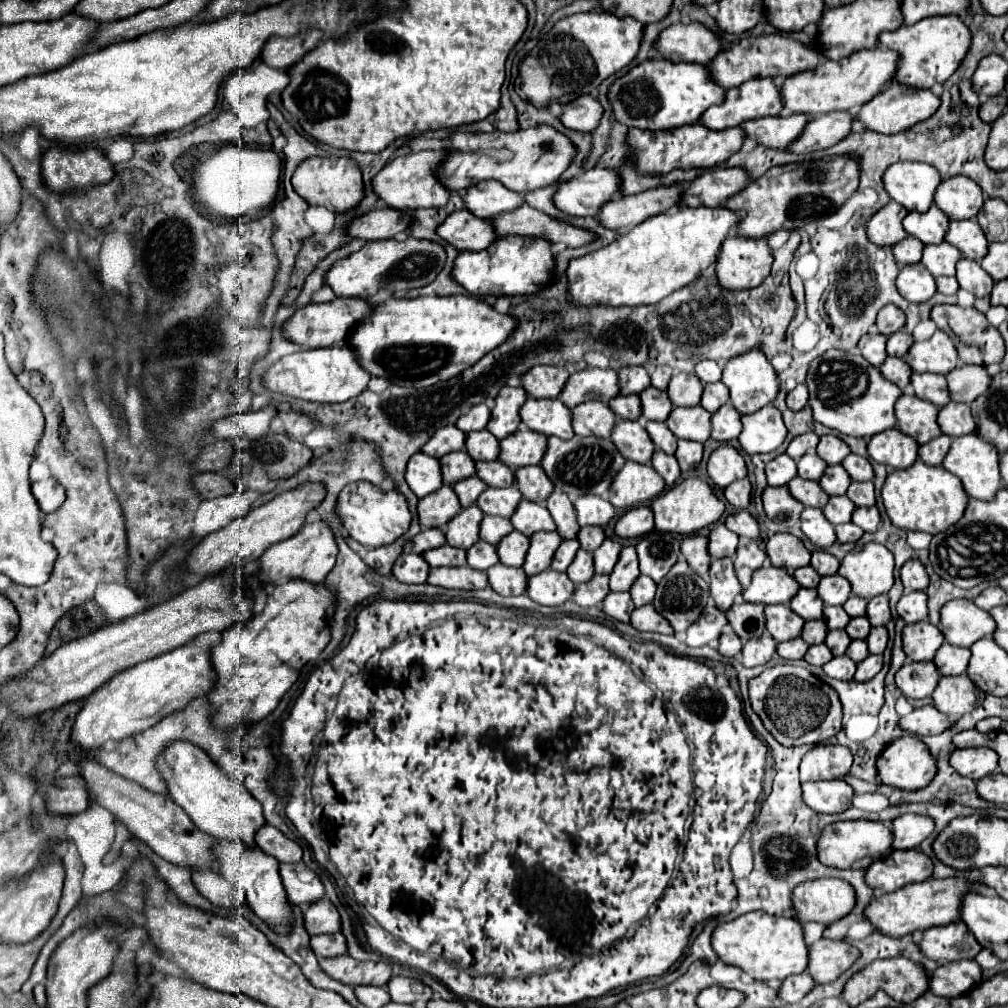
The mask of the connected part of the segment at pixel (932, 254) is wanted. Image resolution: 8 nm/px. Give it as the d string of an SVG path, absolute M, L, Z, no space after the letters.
M943 242L937 246L925 246L921 264L935 276L955 276L955 264L963 258L963 254L951 244Z

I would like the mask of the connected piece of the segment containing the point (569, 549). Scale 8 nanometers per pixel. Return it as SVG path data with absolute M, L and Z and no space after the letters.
M563 540L561 546L557 548L557 554L555 554L553 562L551 562L551 570L565 572L567 566L573 562L577 550L579 550L579 542L577 540Z

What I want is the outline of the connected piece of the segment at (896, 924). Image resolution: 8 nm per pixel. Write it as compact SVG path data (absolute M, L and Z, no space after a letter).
M945 878L945 880L927 880L927 882L913 882L909 886L903 886L895 890L893 894L881 894L875 896L869 906L865 906L865 920L871 922L871 926L891 938L901 938L905 934L911 934L915 930L927 930L929 926L947 924L959 918L959 906L961 906L961 894L969 892L971 884L963 878Z

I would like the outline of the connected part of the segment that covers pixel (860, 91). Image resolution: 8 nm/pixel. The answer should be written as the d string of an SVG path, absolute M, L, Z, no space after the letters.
M885 46L857 50L849 58L841 58L837 62L825 60L821 62L821 66L815 66L813 70L805 70L801 74L793 74L793 78L787 78L781 84L783 108L787 112L805 114L809 118L833 110L845 110L855 114L861 108L861 104L869 102L869 98L873 98L893 78L897 60L899 54Z

